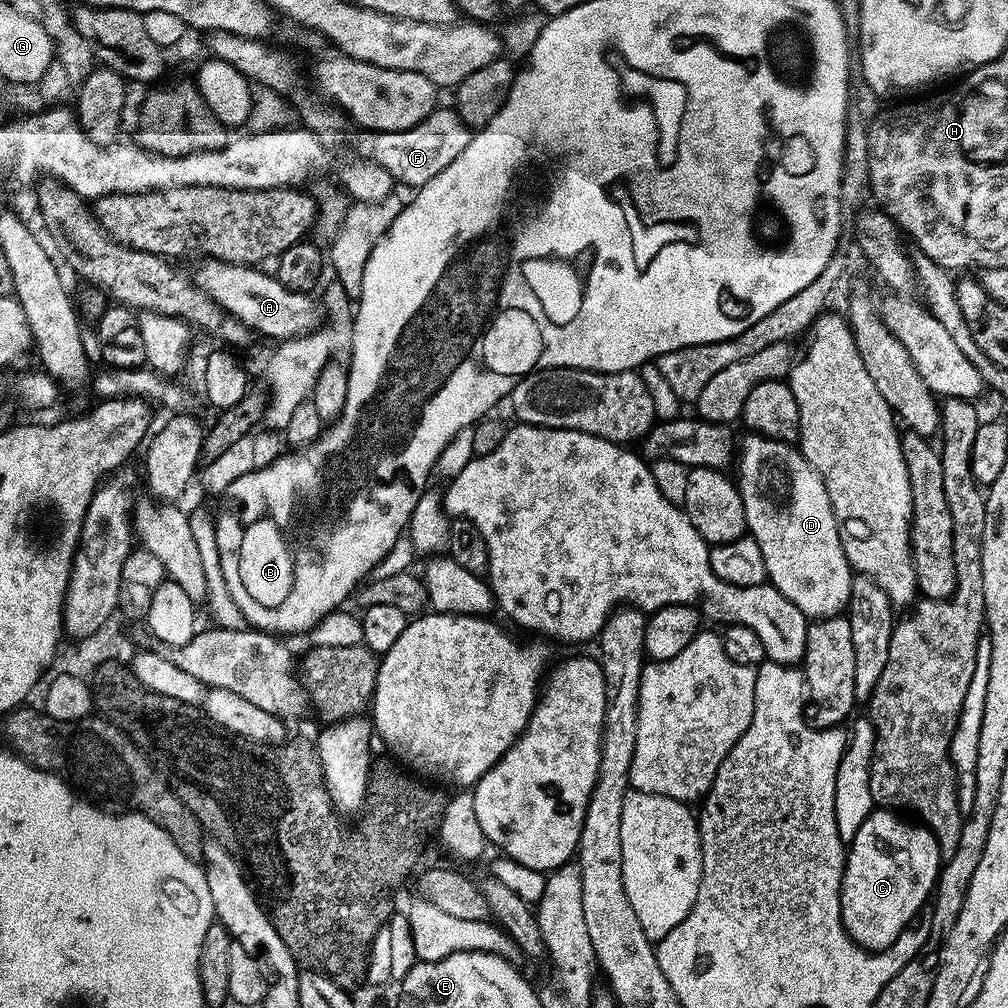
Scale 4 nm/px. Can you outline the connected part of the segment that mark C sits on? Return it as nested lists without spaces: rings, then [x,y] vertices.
[[[876,810],[869,818],[868,821],[858,830],[857,837],[854,838],[850,847],[846,852],[846,863],[844,866],[844,881],[842,882],[842,918],[844,919],[844,925],[846,930],[850,934],[850,938],[854,943],[867,950],[867,952],[885,952],[890,950],[890,946],[894,946],[898,942],[898,938],[902,933],[911,929],[914,921],[917,919],[916,916],[920,911],[925,911],[926,905],[933,899],[936,884],[940,880],[940,869],[942,867],[942,857],[940,854],[940,847],[938,842],[934,838],[934,834],[930,829],[921,826],[919,823],[907,824],[904,820],[899,820],[897,813],[892,810]]]

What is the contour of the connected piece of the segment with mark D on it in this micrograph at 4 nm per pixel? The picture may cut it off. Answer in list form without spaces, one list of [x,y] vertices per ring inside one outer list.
[[[755,434],[745,435],[740,444],[740,480],[738,487],[742,494],[742,502],[746,506],[746,522],[752,539],[761,547],[765,558],[767,579],[798,610],[809,614],[840,614],[850,602],[850,590],[854,573],[846,558],[846,550],[842,550],[840,527],[834,514],[834,506],[830,502],[830,494],[826,490],[826,482],[810,466],[810,462],[799,447],[782,440],[771,440]]]

